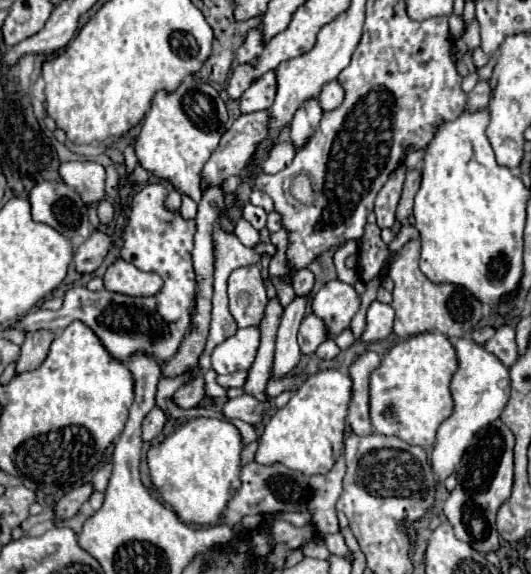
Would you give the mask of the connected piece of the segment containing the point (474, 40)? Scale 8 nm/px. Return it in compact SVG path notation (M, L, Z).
M472 20L472 22L466 26L466 30L464 30L464 34L462 34L462 40L466 42L466 46L468 46L470 50L474 50L474 48L480 46L480 28L478 28L478 22L476 22L476 20Z

